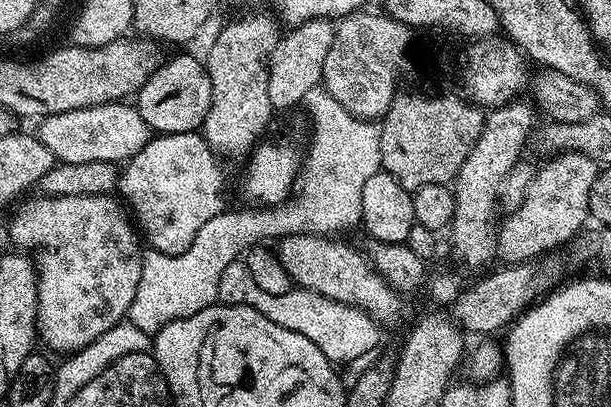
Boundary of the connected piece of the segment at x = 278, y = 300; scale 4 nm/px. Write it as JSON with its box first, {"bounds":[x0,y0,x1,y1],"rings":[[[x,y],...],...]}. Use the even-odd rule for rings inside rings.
{"bounds":[219,259,381,363],"rings":[[[243,259],[225,267],[219,284],[219,301],[224,305],[253,307],[253,311],[261,311],[265,319],[273,319],[273,323],[289,327],[289,331],[297,331],[297,335],[305,335],[309,343],[321,347],[321,355],[325,355],[332,363],[348,363],[360,358],[365,351],[372,351],[381,345],[380,322],[374,321],[365,311],[298,287],[285,291],[285,295],[268,295],[262,287],[253,283],[253,275],[249,275],[249,267]]]}

